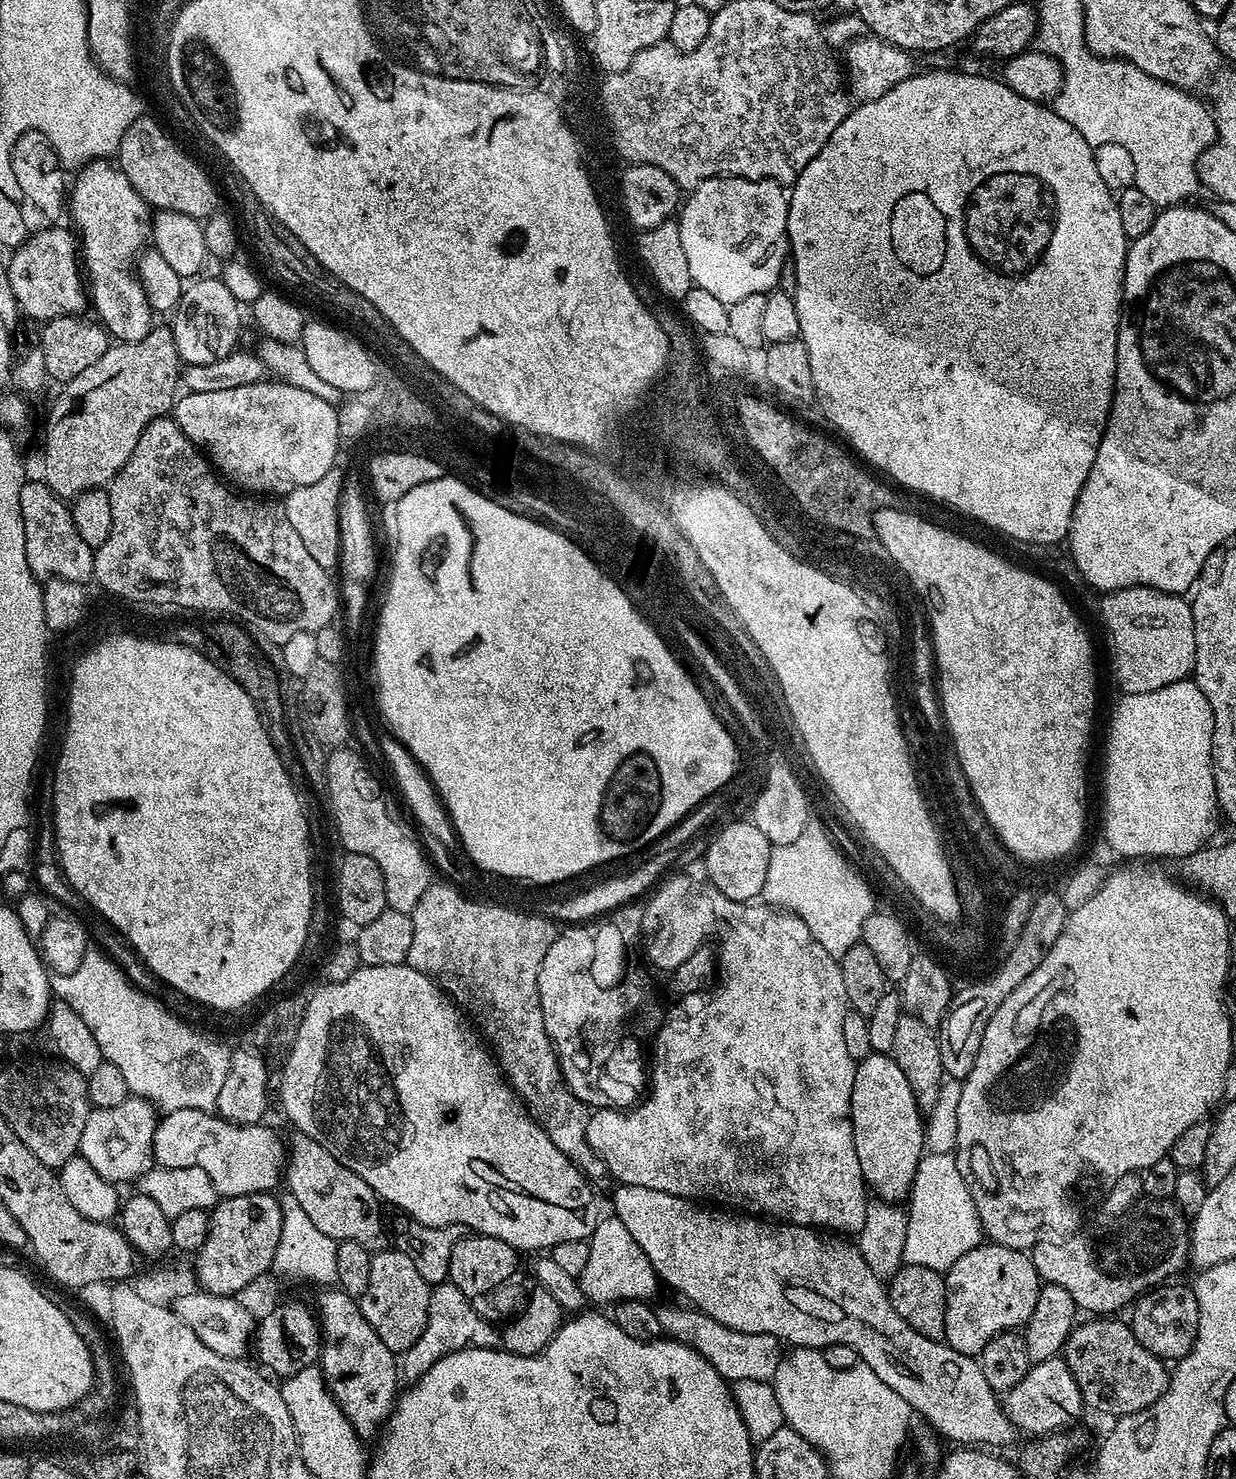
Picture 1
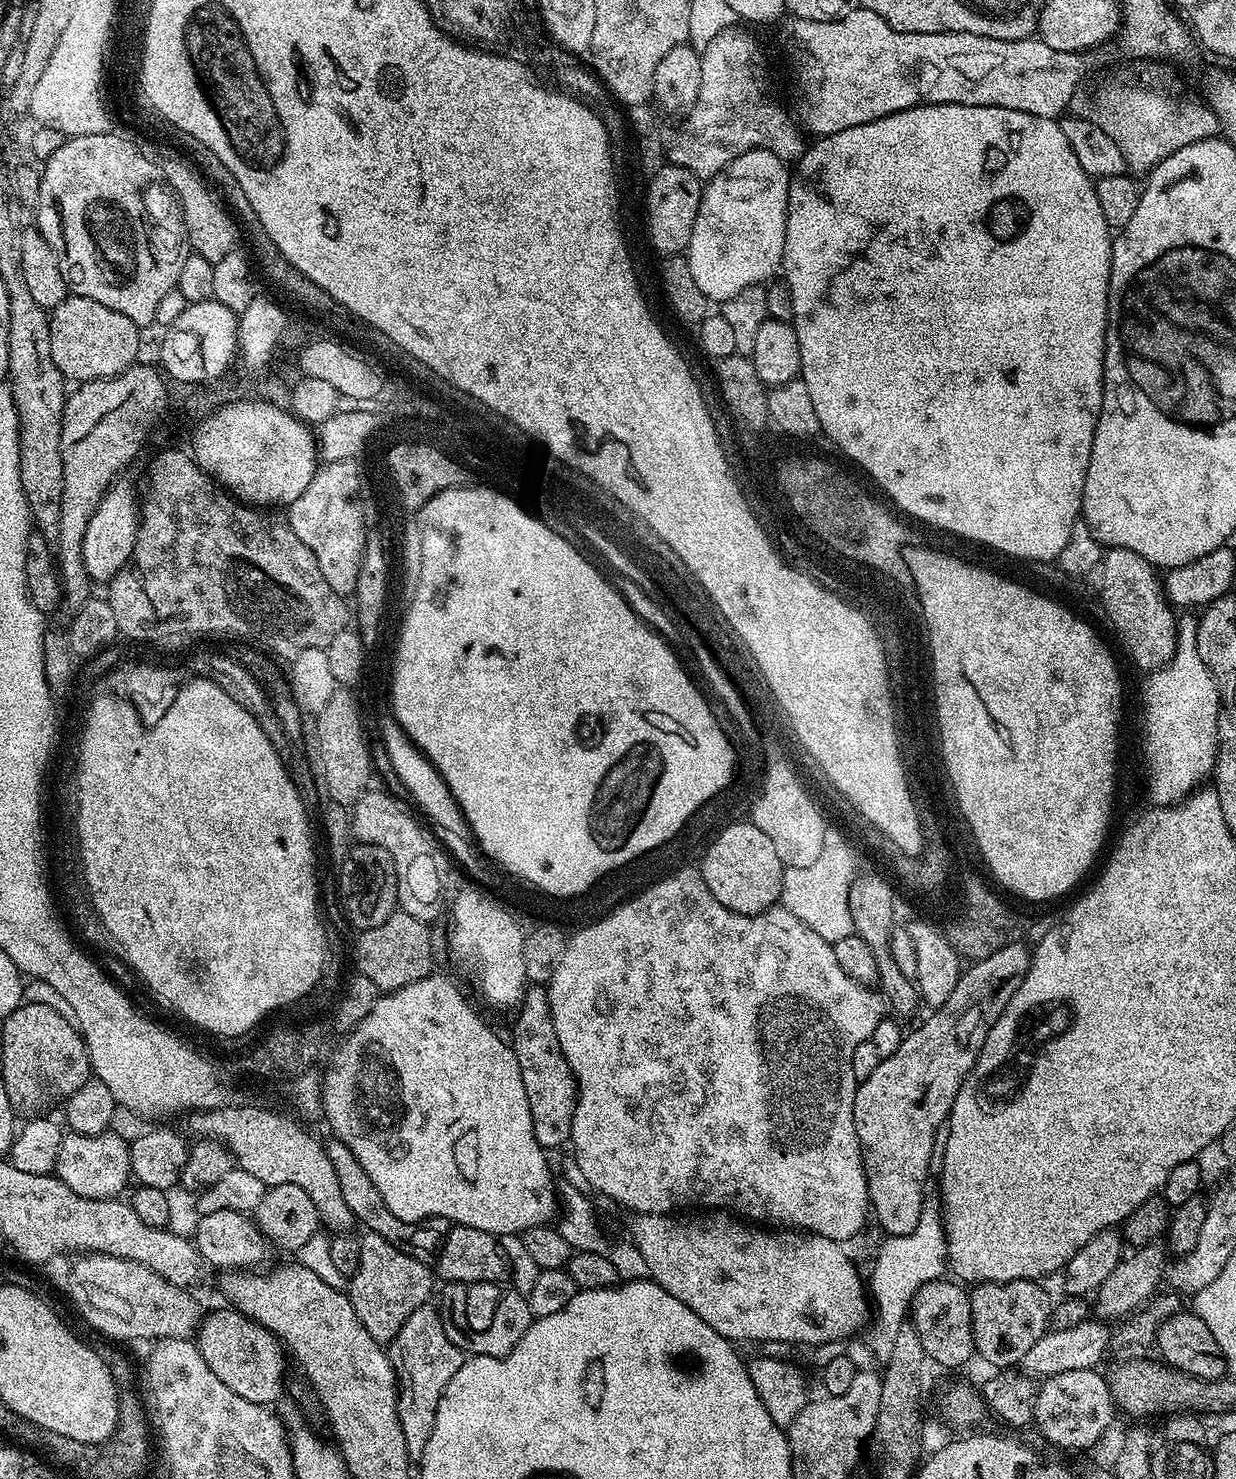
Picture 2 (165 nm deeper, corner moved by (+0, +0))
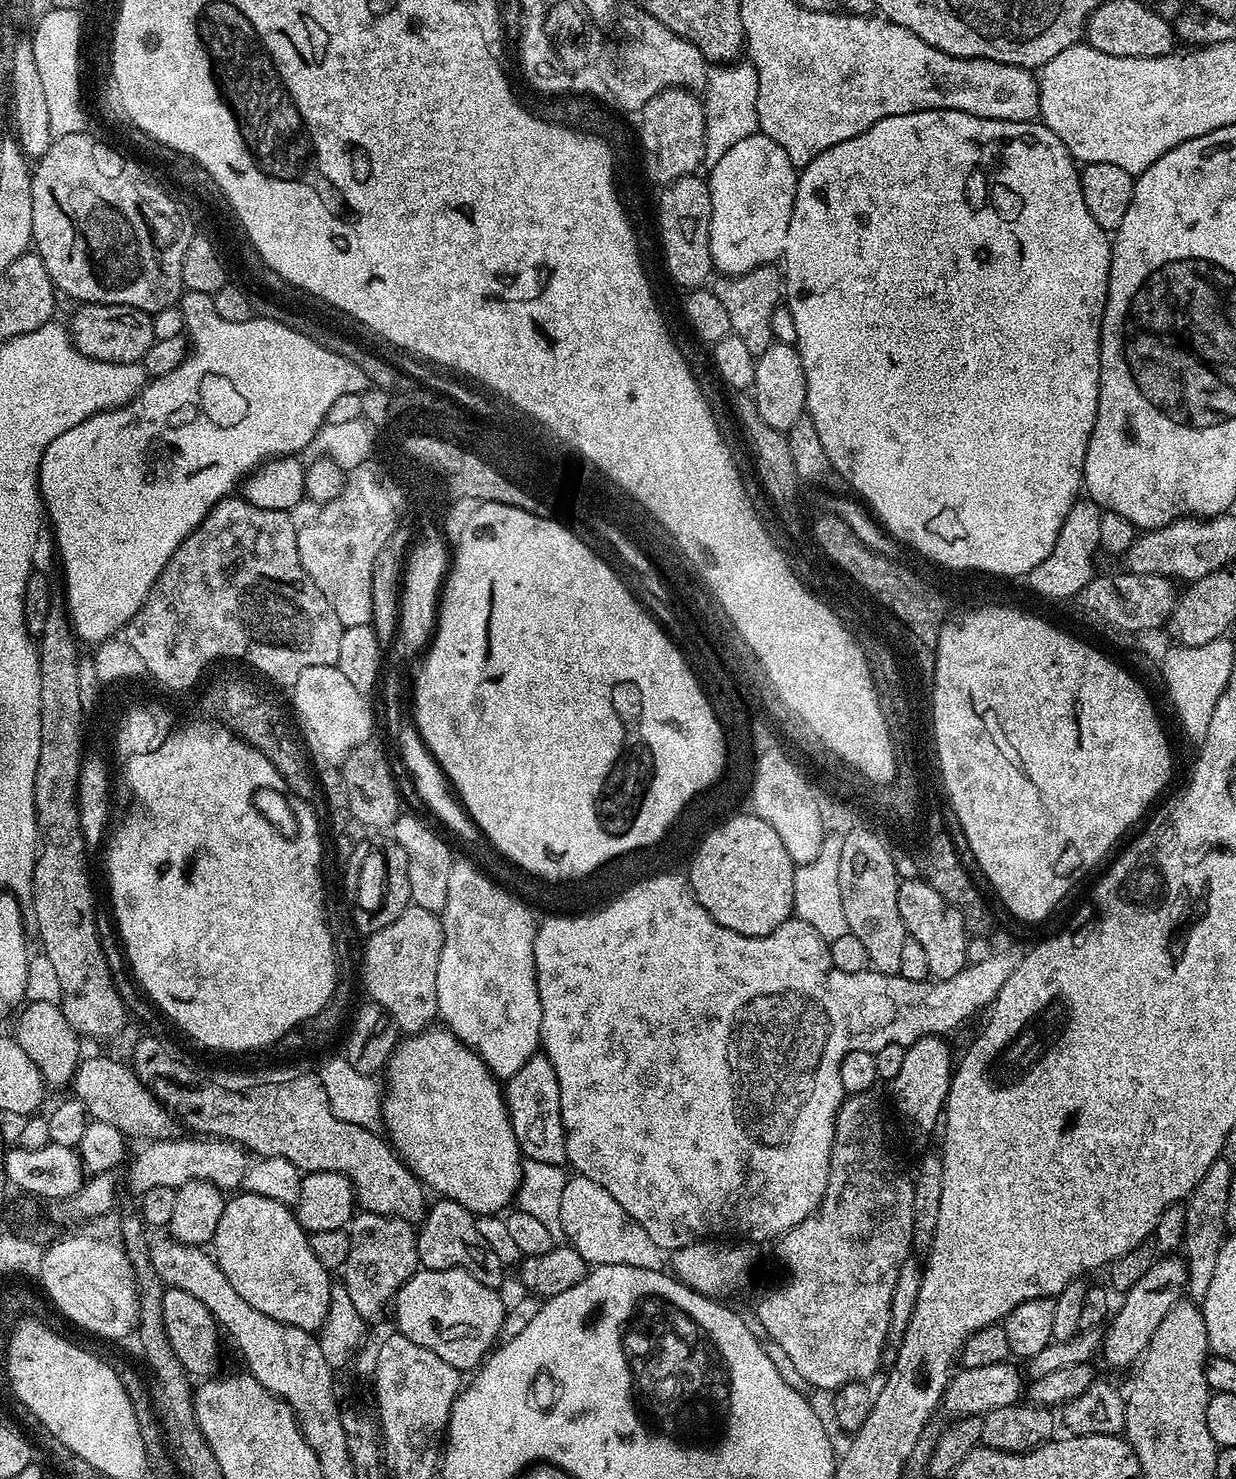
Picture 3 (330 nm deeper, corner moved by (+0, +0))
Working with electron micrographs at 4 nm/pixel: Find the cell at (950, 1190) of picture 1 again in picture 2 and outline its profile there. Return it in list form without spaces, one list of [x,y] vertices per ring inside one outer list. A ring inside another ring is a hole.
[[[932,1202],[927,1203],[913,1233],[885,1237],[882,1242],[872,1274],[868,1276],[874,1321],[872,1326],[863,1331],[861,1338],[863,1337],[865,1346],[873,1356],[880,1359],[880,1362],[885,1362],[892,1356],[898,1332],[907,1321],[914,1294],[921,1285],[927,1281],[941,1279],[947,1271],[948,1240],[939,1207],[932,1205]]]

